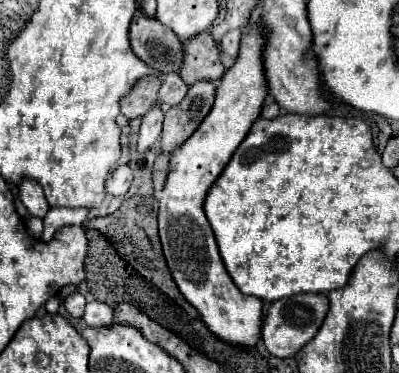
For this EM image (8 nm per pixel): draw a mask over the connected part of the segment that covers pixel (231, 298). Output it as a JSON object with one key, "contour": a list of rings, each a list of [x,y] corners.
{"contour":[[[248,22],[248,30],[242,34],[242,46],[236,62],[222,76],[216,88],[216,102],[208,118],[180,146],[180,150],[170,156],[170,172],[160,196],[158,212],[162,250],[178,290],[198,310],[200,320],[208,326],[208,330],[212,330],[212,334],[216,334],[226,344],[244,348],[254,348],[260,340],[262,300],[242,294],[226,274],[214,232],[204,214],[204,198],[210,190],[210,184],[214,184],[262,112],[264,98],[268,96],[262,58],[264,46],[266,28],[258,22]]]}

